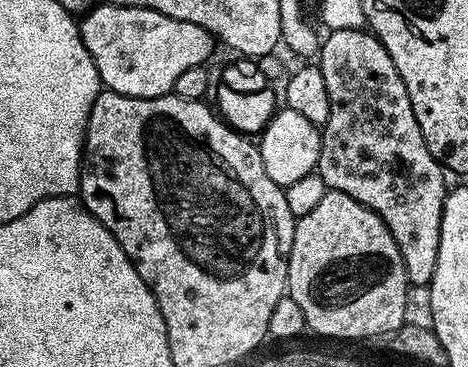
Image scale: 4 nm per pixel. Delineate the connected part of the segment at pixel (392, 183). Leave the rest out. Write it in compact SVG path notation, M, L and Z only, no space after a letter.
M361 28L336 29L327 31L325 35L316 64L324 74L324 86L328 86L330 117L321 129L322 145L316 171L320 178L324 178L329 191L343 192L356 198L356 202L368 206L385 222L392 238L396 238L411 285L429 285L440 250L440 222L448 191L447 173L428 150L416 114L412 114L408 90L378 37Z

